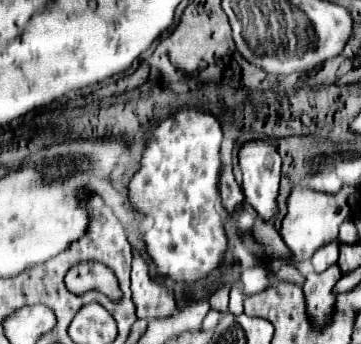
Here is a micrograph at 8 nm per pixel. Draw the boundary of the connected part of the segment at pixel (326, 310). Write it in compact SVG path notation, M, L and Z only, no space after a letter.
M310 260L298 263L297 268L307 278L303 284L303 292L307 300L307 314L313 324L325 326L331 318L331 310L335 302L335 294L331 290L335 282L341 278L341 268L333 264L325 272L315 273Z

